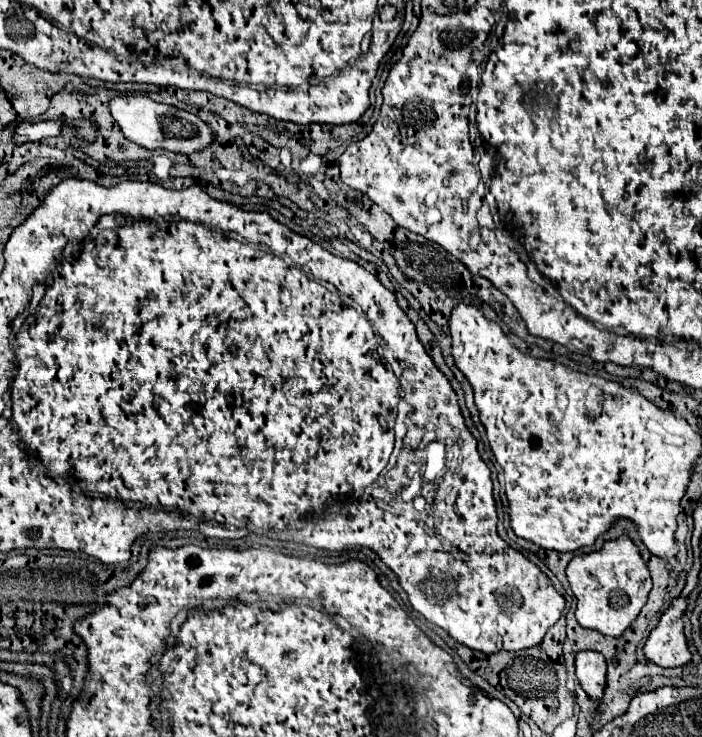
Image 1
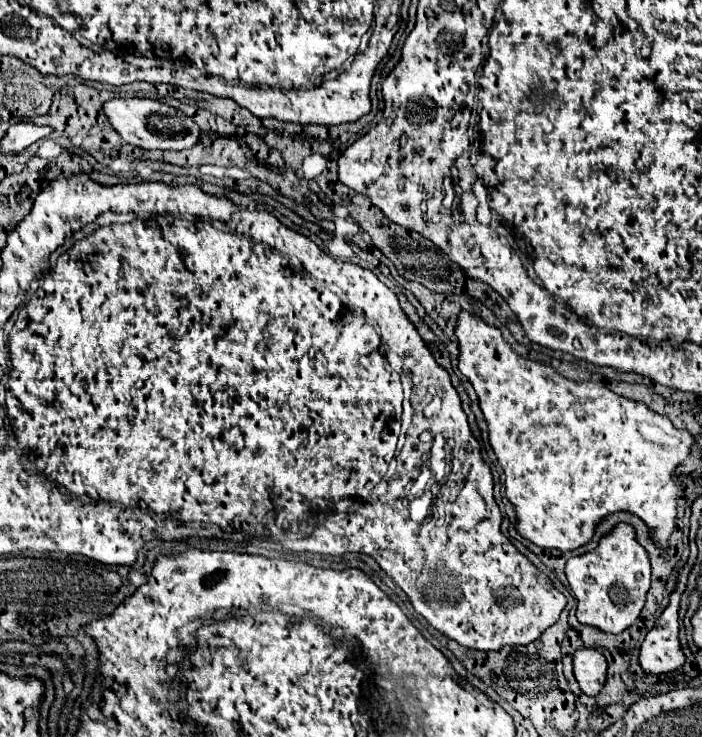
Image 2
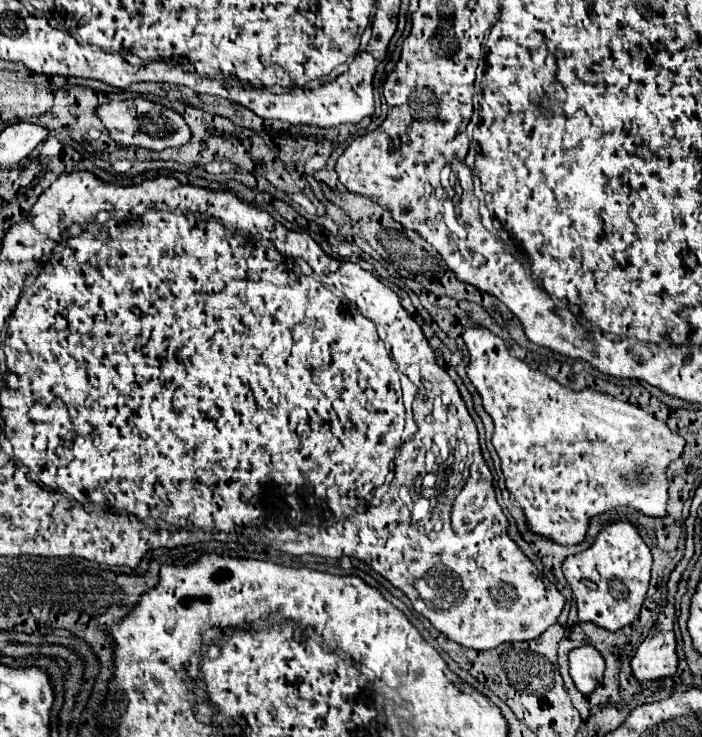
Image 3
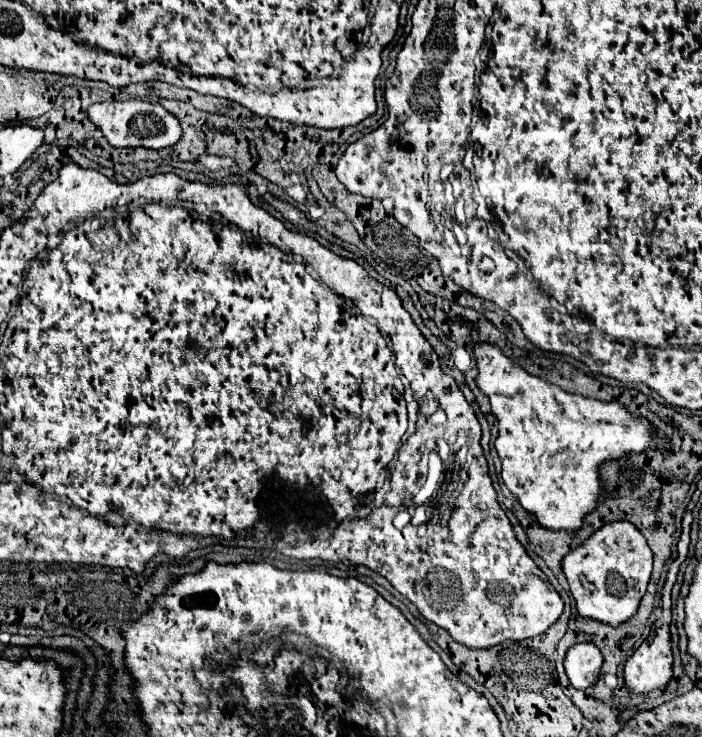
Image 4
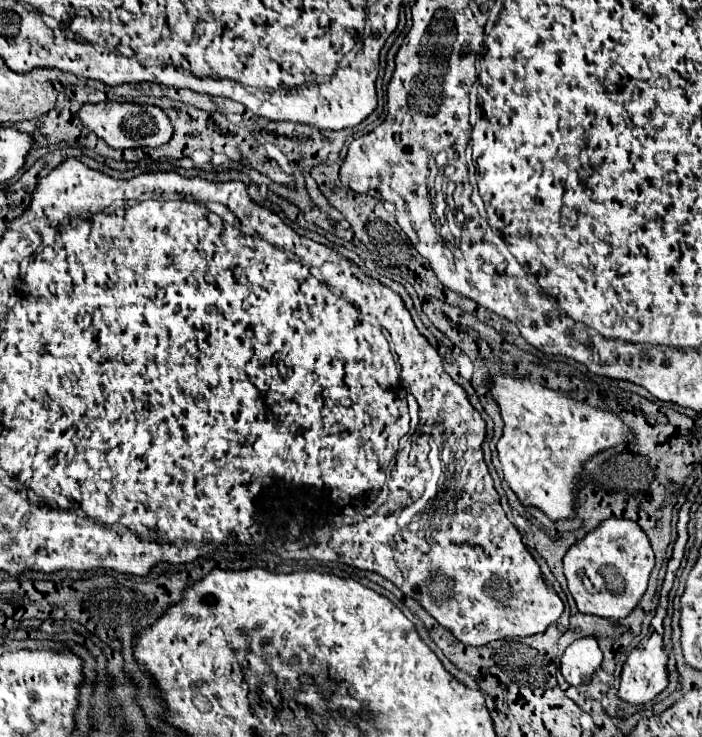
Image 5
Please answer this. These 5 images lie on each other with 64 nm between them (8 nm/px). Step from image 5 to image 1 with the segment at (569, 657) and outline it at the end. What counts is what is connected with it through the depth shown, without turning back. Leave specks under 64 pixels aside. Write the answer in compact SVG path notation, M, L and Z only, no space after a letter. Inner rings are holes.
M584 650L576 654L576 676L580 680L580 686L584 692L598 700L606 686L606 660L600 652Z

